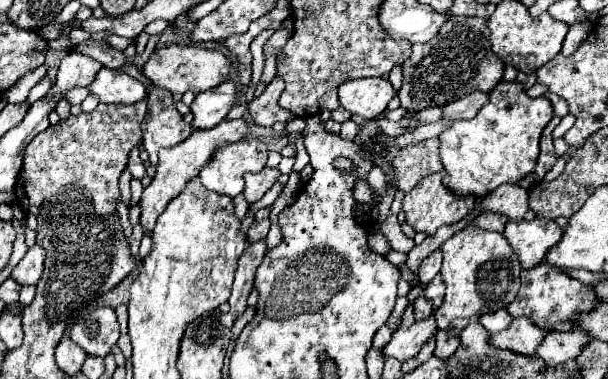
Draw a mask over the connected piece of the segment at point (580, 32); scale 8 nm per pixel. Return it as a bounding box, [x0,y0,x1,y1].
[563,20,591,54]

